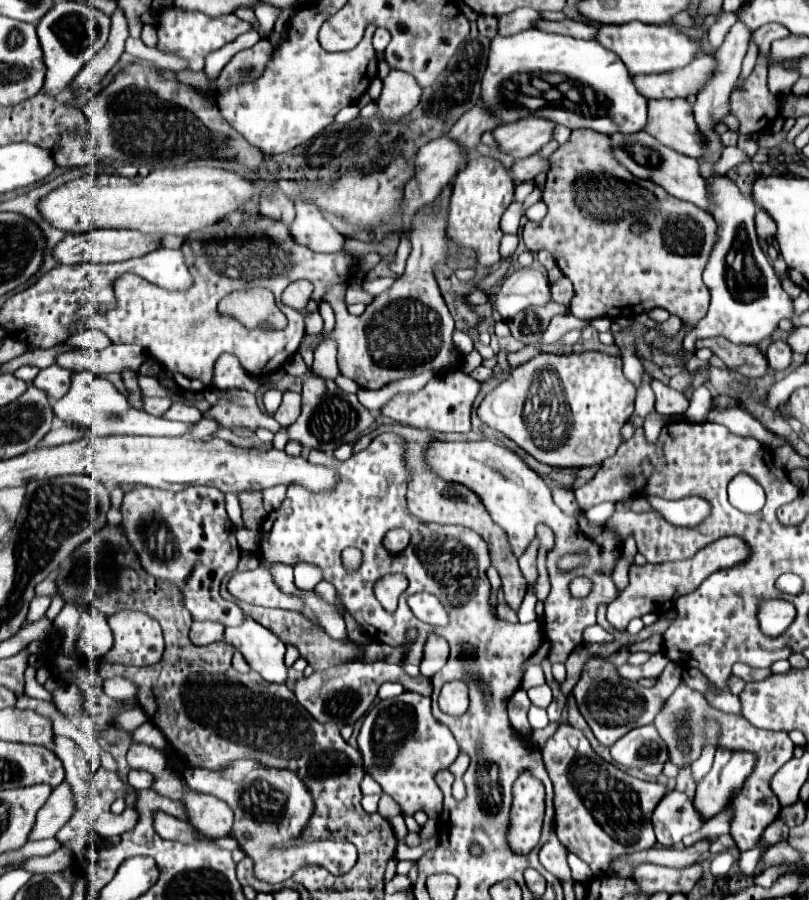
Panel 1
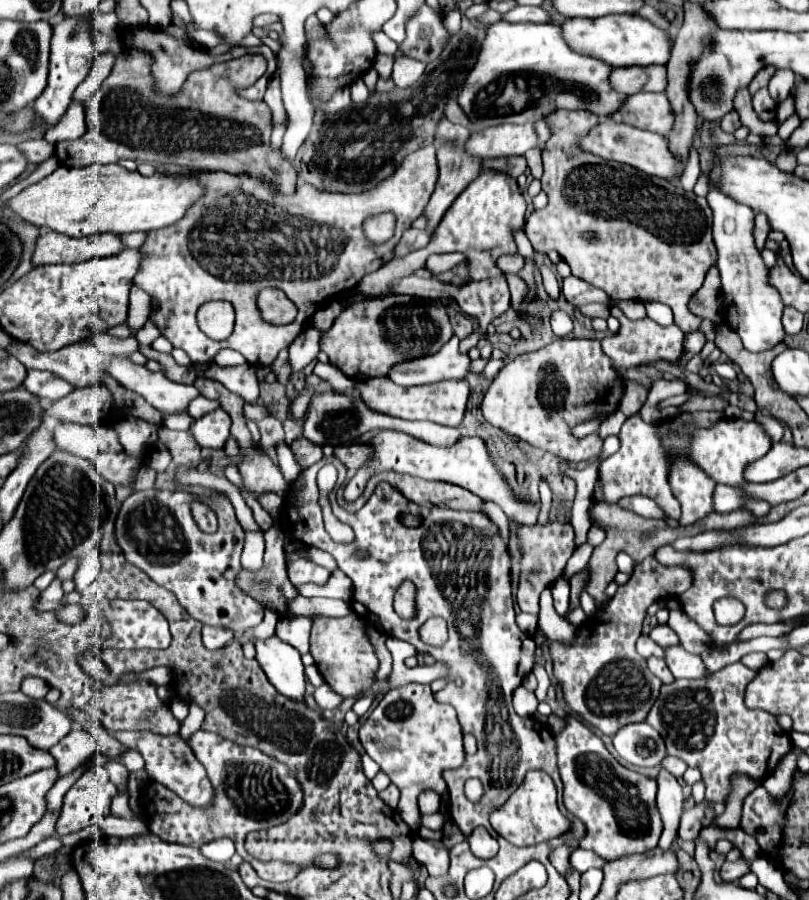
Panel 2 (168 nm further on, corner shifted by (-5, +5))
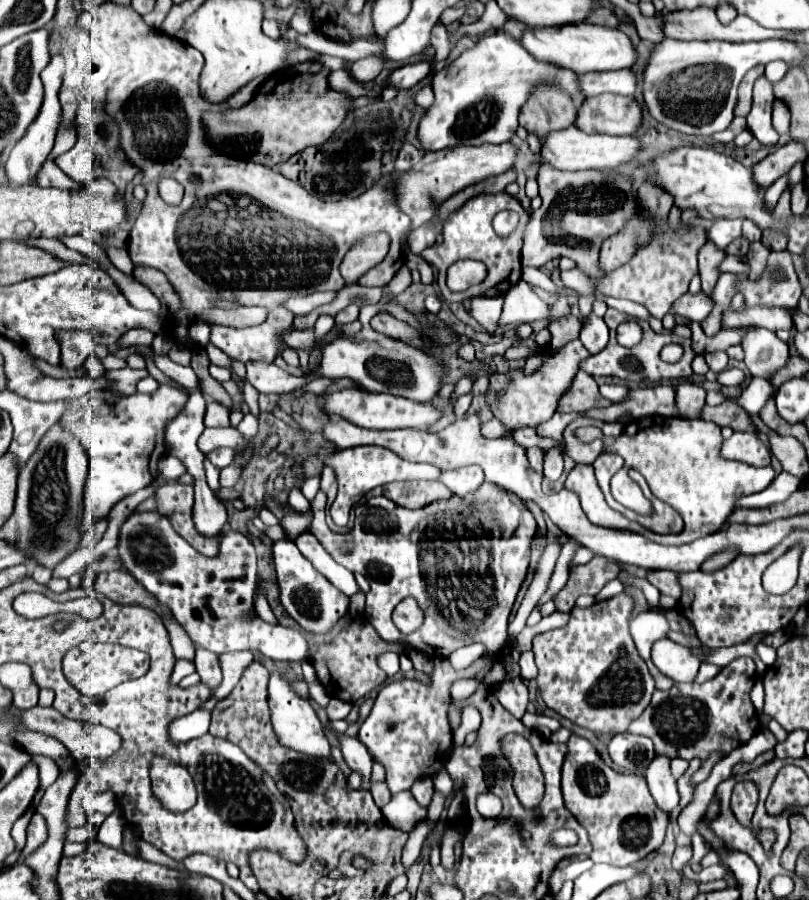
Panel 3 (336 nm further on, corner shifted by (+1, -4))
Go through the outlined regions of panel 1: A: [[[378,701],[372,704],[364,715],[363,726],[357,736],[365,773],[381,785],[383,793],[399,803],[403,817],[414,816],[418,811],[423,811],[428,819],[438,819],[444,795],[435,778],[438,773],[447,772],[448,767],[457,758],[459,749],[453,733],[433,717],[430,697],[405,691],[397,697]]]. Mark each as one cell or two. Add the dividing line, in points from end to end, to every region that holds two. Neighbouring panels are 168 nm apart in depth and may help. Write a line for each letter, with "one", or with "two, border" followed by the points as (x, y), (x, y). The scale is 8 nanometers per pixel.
A: one

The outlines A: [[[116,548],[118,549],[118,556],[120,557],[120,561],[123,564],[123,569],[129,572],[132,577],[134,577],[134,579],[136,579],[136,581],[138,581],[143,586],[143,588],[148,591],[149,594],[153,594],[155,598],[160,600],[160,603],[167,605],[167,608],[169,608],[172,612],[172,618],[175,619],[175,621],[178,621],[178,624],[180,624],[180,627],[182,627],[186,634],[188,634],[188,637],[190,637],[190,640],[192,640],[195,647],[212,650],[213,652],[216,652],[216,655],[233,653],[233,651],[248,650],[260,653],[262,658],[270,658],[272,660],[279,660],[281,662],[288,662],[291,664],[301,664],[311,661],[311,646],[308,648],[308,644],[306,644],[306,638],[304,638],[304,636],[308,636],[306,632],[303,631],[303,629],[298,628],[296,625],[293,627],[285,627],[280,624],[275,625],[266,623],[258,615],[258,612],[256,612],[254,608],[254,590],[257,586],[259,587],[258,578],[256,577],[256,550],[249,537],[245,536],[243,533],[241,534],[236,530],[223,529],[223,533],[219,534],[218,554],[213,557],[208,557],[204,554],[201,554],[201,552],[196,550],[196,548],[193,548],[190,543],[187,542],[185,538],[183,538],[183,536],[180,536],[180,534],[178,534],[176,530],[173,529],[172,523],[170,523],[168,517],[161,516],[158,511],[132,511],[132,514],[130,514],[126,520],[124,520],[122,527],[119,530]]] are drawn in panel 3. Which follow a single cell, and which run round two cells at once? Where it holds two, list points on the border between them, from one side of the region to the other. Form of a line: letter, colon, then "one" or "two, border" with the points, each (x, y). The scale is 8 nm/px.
A: one

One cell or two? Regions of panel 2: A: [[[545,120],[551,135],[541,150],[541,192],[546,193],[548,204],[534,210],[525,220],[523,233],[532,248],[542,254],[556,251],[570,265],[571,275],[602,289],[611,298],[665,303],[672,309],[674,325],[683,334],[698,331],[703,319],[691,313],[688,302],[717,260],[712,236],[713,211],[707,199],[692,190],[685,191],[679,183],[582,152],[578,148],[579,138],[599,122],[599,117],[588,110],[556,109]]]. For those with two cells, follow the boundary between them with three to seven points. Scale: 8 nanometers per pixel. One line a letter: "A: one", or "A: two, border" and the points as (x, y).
A: one

